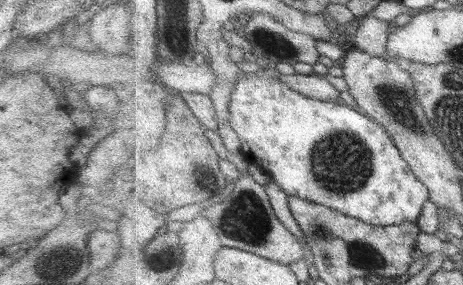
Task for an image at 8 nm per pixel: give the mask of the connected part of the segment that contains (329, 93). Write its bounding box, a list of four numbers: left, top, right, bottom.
[278,73,342,103]

